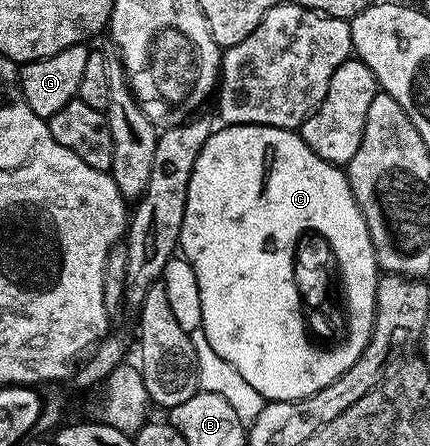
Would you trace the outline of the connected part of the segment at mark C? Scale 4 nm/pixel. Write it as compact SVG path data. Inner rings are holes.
M223 125L216 128L211 138L205 143L205 147L201 147L201 155L197 155L197 163L193 163L193 175L189 179L189 187L187 188L185 219L181 223L179 249L197 275L197 287L201 287L201 315L210 346L217 351L217 355L221 355L222 359L225 359L226 363L232 364L238 374L254 390L259 391L267 401L300 401L312 393L329 387L329 383L333 383L337 377L345 375L345 371L349 371L349 367L353 367L353 363L357 363L360 351L367 344L367 339L373 335L375 308L377 307L377 281L381 276L381 270L371 246L371 236L367 230L363 212L359 210L359 205L355 201L351 184L347 182L346 172L340 166L313 155L313 151L309 151L309 147L298 132L278 129L272 125ZM303 225L315 225L315 229L323 229L323 233L327 233L327 237L331 237L331 245L335 245L335 250L339 252L339 261L343 261L343 277L347 277L347 294L351 297L351 325L347 329L347 336L330 347L320 347L311 340L307 332L307 324L303 321L303 308L299 302L299 292L297 286L293 284L297 258L295 252L291 250L291 241L297 241L297 234L299 229L303 229Z

